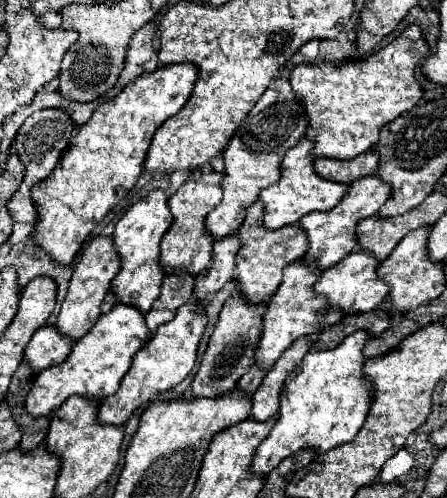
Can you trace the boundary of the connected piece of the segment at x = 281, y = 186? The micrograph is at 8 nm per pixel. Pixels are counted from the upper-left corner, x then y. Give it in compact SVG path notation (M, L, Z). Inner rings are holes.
M302 138L298 142L298 146L290 148L290 152L286 152L284 160L282 160L282 178L272 184L270 188L260 192L260 202L264 204L264 228L266 230L276 230L288 224L298 222L302 216L318 210L318 212L326 212L332 210L342 196L346 194L346 184L338 184L338 182L330 182L324 180L320 176L316 176L314 166L312 166L312 148L314 144L308 138Z

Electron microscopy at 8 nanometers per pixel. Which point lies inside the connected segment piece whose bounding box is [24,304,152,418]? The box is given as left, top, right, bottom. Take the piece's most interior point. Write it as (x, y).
(94, 368)

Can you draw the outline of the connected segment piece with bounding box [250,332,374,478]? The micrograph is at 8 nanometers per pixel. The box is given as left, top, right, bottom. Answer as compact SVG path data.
M354 332L334 350L316 350L304 356L294 378L288 380L280 392L278 418L252 458L252 476L264 478L286 456L294 456L298 450L316 450L316 454L326 454L328 450L356 438L366 420L372 400L370 396L374 394L370 390L372 386L366 384L362 376L362 348L366 340L366 332Z

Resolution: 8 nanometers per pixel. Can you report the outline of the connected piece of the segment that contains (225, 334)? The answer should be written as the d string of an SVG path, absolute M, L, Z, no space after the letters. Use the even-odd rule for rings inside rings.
M232 296L224 302L214 332L210 336L208 348L202 356L200 368L192 380L192 398L220 398L226 392L232 392L236 382L252 368L254 348L258 346L262 332L262 312L266 304L248 304L242 296Z

